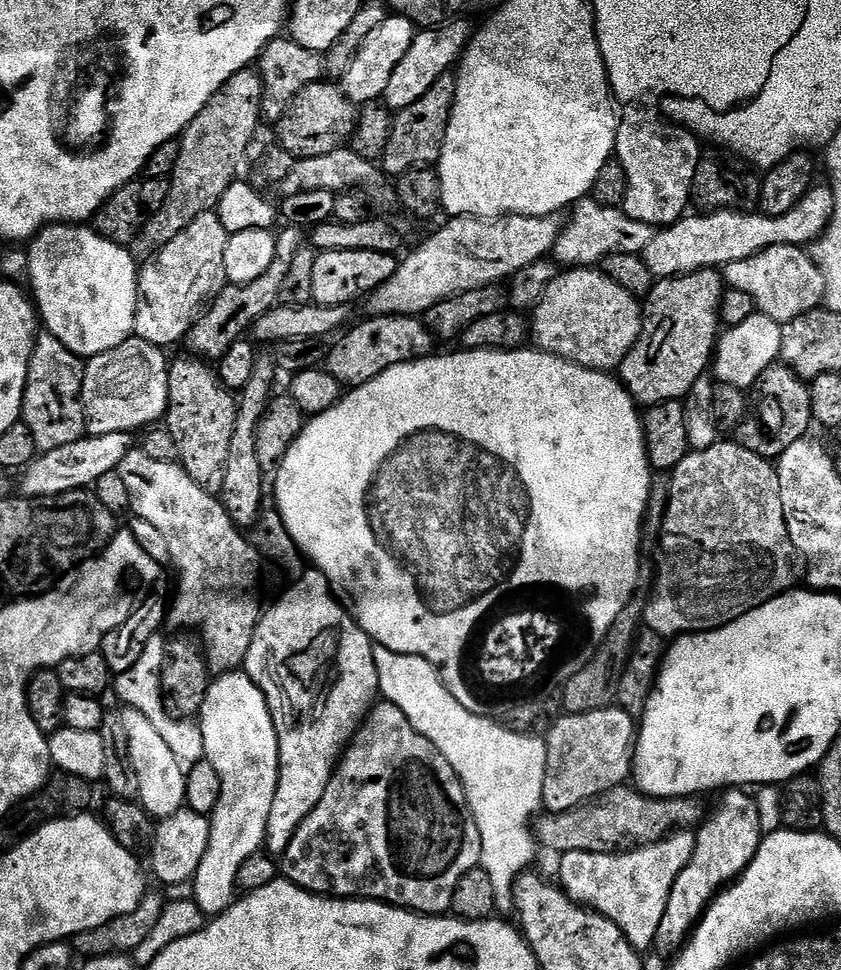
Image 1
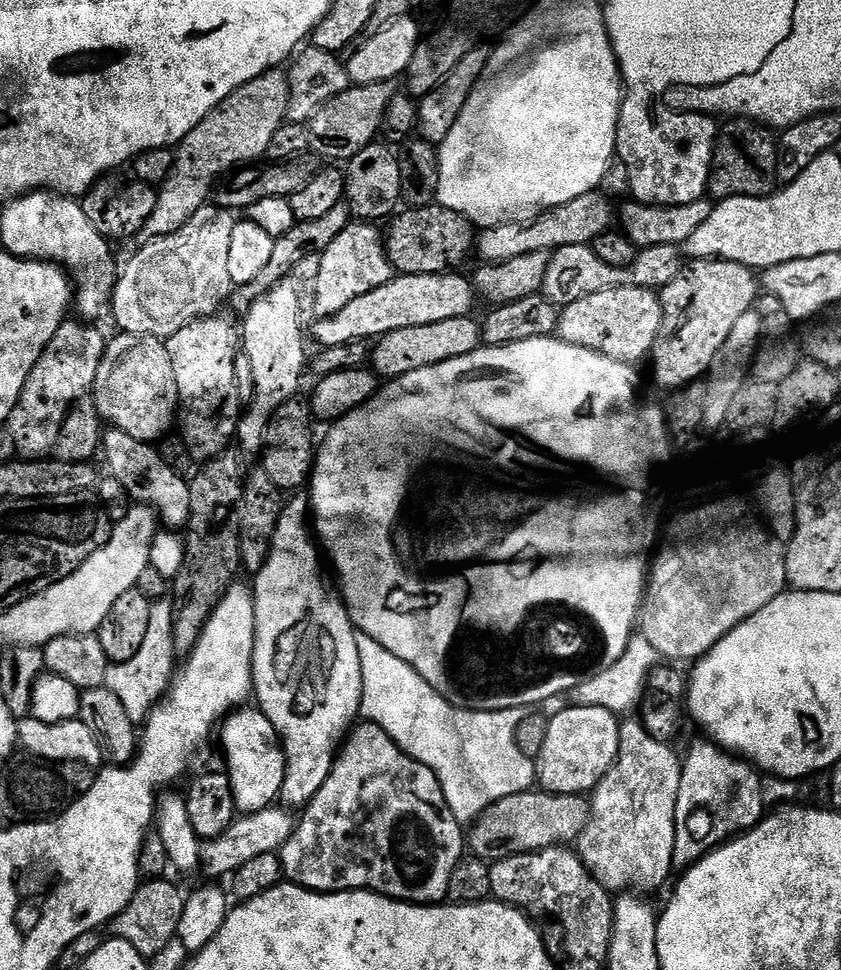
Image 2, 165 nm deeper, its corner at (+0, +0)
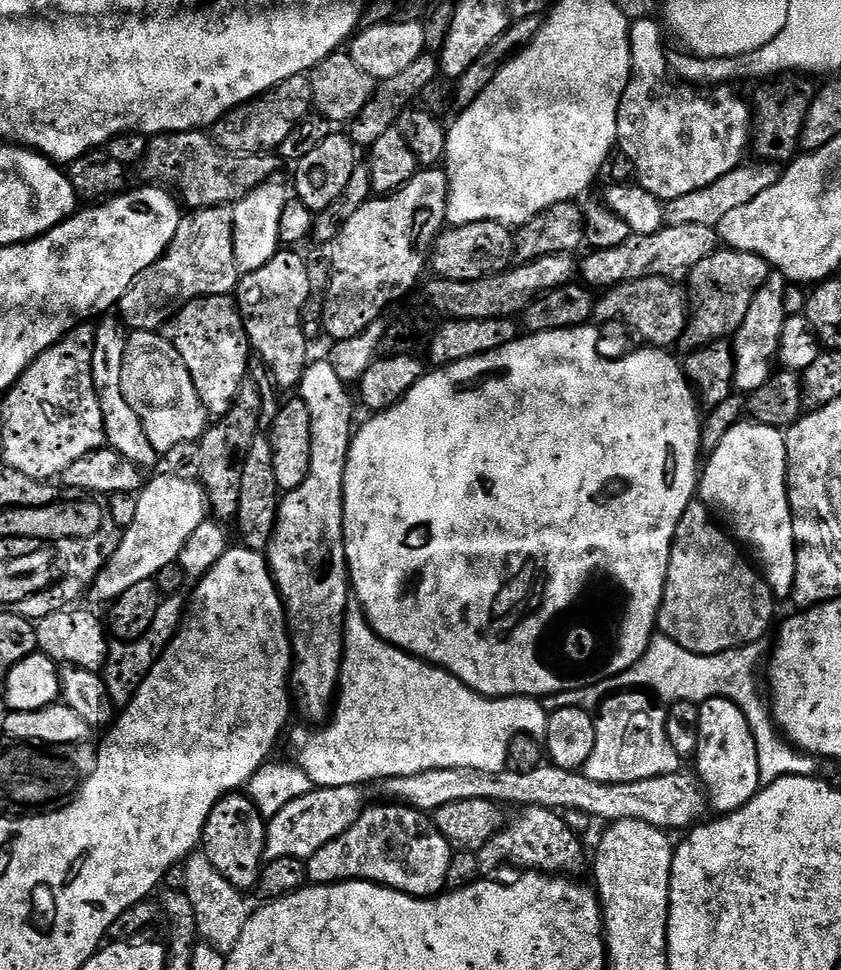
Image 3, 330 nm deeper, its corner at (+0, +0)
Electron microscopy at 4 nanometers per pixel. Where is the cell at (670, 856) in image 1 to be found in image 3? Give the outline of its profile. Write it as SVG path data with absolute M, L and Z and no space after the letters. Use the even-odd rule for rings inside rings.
M625 690L608 697L595 717L594 751L584 763L584 775L603 784L621 784L681 771L680 756L666 738L667 711L659 706L644 690Z

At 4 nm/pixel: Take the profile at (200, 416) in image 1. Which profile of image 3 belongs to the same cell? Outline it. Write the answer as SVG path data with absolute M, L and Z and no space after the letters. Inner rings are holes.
M226 295L192 300L164 325L162 335L178 350L182 362L186 362L194 390L198 390L198 398L209 417L225 416L234 406L241 384L245 383L250 355L248 335L244 333L244 323L235 299Z

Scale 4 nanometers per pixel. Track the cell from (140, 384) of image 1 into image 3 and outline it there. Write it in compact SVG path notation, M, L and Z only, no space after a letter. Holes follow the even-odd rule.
M133 331L128 338L126 354L122 358L122 394L130 406L134 406L134 414L142 418L142 430L146 438L150 438L150 446L154 446L157 454L169 452L178 442L197 442L203 436L210 423L208 412L198 398L198 390L194 390L194 382L190 378L190 370L186 370L186 362L178 354L171 342L165 340L159 331Z

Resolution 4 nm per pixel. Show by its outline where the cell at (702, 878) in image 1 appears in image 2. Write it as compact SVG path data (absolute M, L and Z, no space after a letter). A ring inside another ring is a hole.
M707 738L693 746L682 760L682 782L674 810L673 869L687 870L709 852L755 828L766 815L762 776L747 760L725 752Z

